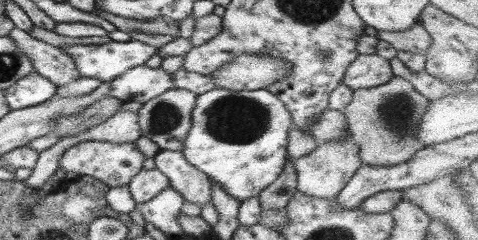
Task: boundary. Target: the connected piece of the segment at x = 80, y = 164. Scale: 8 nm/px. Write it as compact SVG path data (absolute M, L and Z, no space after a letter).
M81 141L69 147L60 157L59 167L64 173L88 175L105 183L106 187L129 185L132 178L142 169L144 154L136 148L136 144L116 144L103 141Z

